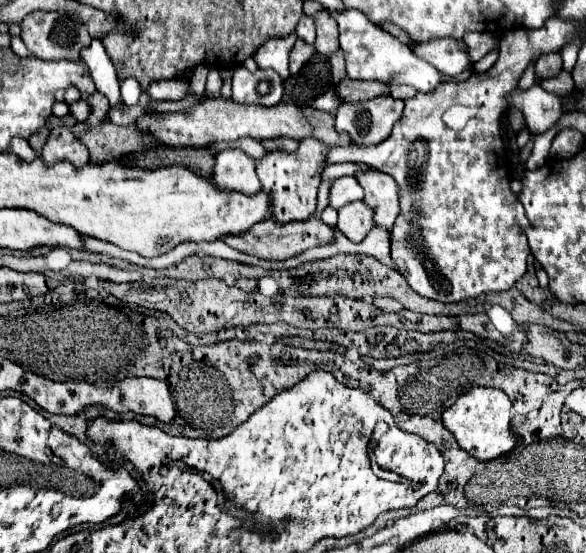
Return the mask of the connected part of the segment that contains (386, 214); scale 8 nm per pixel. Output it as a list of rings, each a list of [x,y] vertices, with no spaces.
[[[376,170],[356,174],[356,178],[366,190],[364,202],[374,210],[374,224],[390,232],[396,216],[400,216],[400,188],[396,188],[396,180]]]

